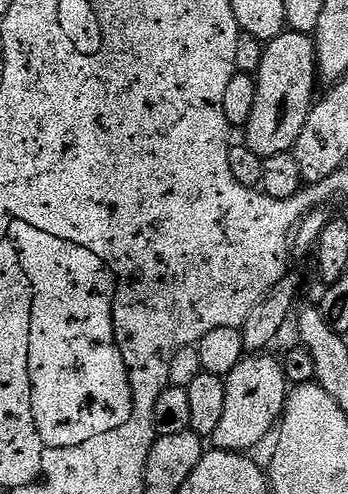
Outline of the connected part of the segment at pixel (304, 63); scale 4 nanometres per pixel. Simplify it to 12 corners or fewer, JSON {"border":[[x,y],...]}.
{"border":[[306,32],[266,41],[245,143],[294,149],[316,99]]}

